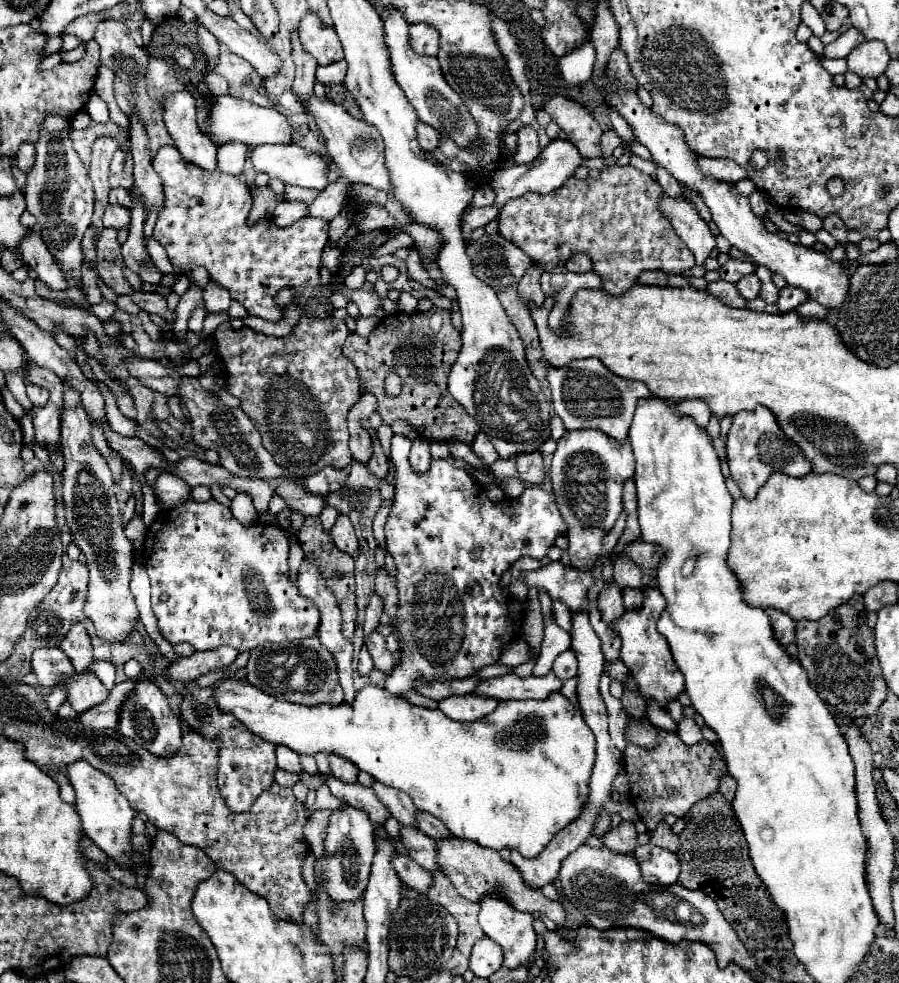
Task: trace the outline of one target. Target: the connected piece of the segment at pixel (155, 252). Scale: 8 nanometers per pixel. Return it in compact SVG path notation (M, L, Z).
M148 241L148 251L150 251L150 257L152 257L152 261L156 263L156 267L158 269L174 269L174 273L178 273L178 269L176 269L176 265L172 265L170 261L168 261L168 255L164 253L164 249L158 245L158 241Z

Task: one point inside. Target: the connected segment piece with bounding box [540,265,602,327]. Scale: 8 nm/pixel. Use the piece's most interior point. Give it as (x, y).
(560, 284)

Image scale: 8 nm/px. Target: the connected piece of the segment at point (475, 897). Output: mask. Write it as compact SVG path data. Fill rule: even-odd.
M446 837L436 841L436 857L438 857L438 865L440 871L452 881L452 885L456 887L456 891L470 899L470 901L480 901L482 895L492 887L492 885L502 885L504 895L512 901L512 905L516 905L516 909L522 909L526 913L542 913L546 917L550 917L556 925L564 925L564 909L558 901L546 899L542 895L540 889L532 889L528 887L528 883L524 883L522 873L508 861L504 861L498 851L492 849L484 849L472 841L462 841L460 837Z

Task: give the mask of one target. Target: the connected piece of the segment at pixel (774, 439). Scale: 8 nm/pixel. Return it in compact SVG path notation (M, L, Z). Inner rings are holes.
M756 407L752 411L740 411L736 413L732 427L728 431L728 465L730 475L742 489L742 495L746 499L754 499L758 489L766 483L766 479L776 473L788 473L792 477L804 477L810 473L810 463L804 459L804 453L792 443L778 427L776 417L768 413L766 407Z

